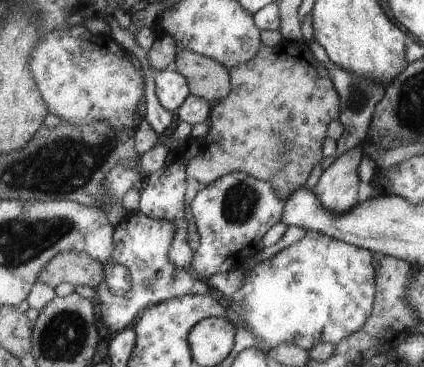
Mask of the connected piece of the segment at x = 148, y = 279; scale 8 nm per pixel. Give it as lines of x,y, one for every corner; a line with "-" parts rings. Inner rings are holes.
140,212
126,214
113,232
114,246
113,261
128,269
131,276
131,287
124,296
115,295
102,281
96,288
97,300
101,304
100,316
107,329
120,332
134,317
149,306
164,302
171,298
184,295
203,295
208,293
210,285
207,280
178,268
169,259
169,250
174,238
179,233
179,222
153,219

